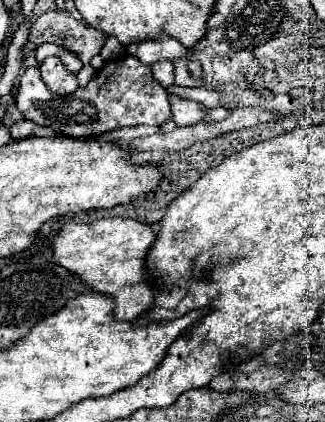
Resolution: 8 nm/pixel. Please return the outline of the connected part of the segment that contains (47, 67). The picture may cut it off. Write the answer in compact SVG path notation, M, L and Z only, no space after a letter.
M47 57L41 63L39 71L41 71L43 83L55 95L69 95L69 93L73 93L79 87L77 77L63 67L63 63L61 63L59 57Z

